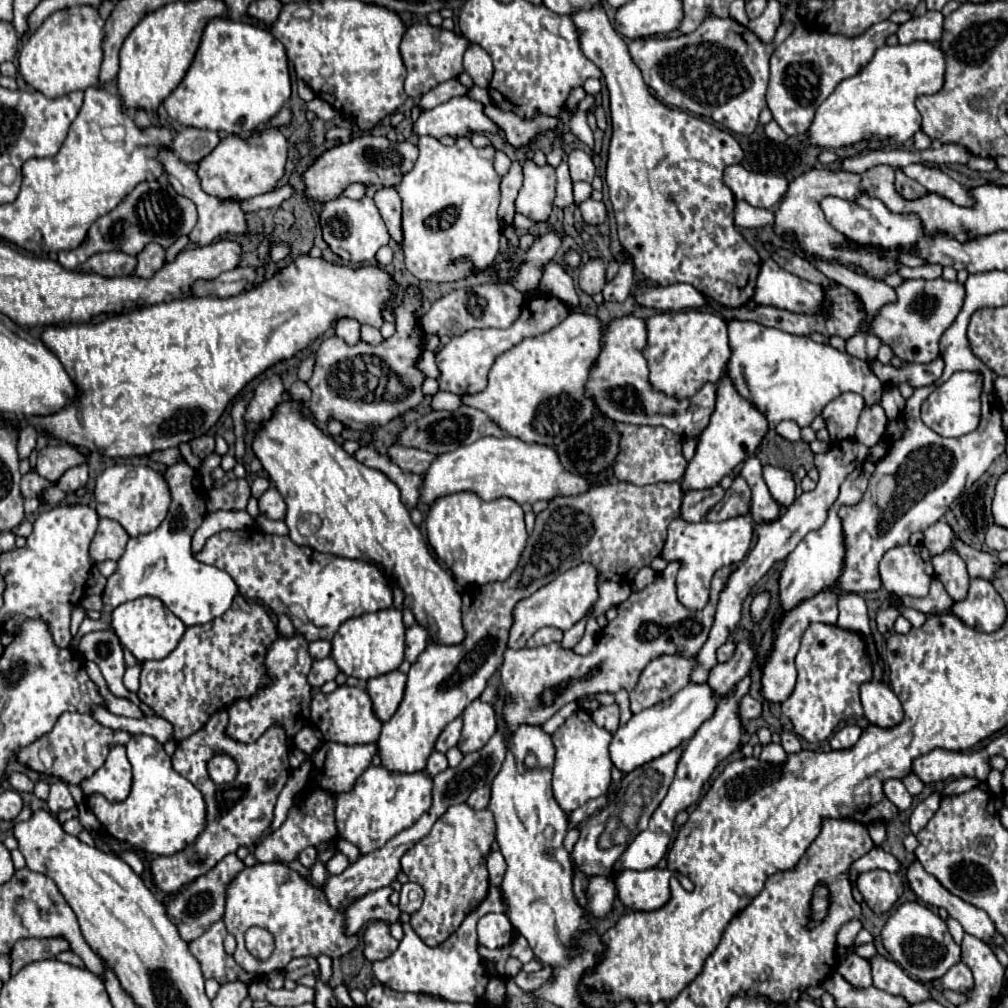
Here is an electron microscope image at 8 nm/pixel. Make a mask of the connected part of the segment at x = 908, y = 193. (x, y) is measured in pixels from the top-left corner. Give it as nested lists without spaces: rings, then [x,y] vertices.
[[[894,168],[896,170],[896,190],[906,196],[906,198],[918,198],[918,196],[924,196],[926,194],[926,188],[920,186],[916,180],[908,178],[902,168]]]

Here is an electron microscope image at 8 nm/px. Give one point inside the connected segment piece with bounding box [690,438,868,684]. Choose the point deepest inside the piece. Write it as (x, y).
(776, 539)

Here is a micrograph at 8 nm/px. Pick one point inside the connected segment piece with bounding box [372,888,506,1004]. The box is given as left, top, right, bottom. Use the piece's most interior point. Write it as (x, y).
(454, 971)

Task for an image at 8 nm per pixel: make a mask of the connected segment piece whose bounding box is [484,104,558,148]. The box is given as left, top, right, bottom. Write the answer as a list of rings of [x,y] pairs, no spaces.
[[[494,104],[484,106],[484,114],[488,114],[488,118],[492,118],[492,122],[496,122],[506,132],[506,138],[514,148],[528,144],[534,138],[534,134],[538,134],[546,128],[556,128],[556,124],[558,124],[558,120],[552,116],[520,118],[512,112],[498,110]]]

